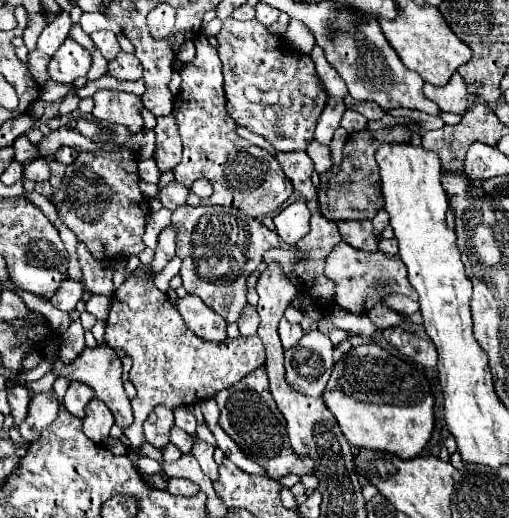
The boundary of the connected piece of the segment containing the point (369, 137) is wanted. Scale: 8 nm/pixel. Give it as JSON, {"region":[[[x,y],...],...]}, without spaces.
{"region":[[[396,124],[392,128],[379,131],[365,131],[350,134],[344,146],[342,164],[330,168],[326,174],[320,174],[318,186],[318,204],[324,218],[340,222],[340,220],[372,220],[378,210],[384,208],[384,198],[380,192],[380,174],[374,162],[374,150],[378,150],[380,142],[409,142],[411,139],[408,128]]]}

